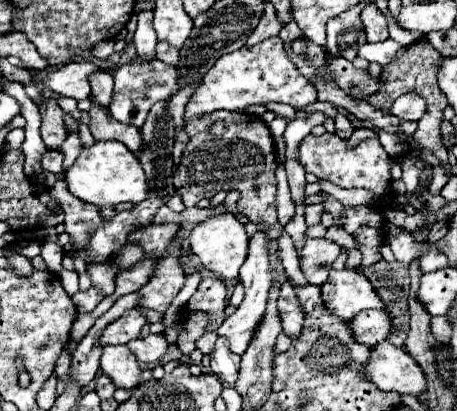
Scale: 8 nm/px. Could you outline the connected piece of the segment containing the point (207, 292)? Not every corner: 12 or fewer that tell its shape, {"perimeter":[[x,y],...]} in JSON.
{"perimeter":[[204,278],[184,310],[208,314],[206,330],[226,320],[226,284]]}

